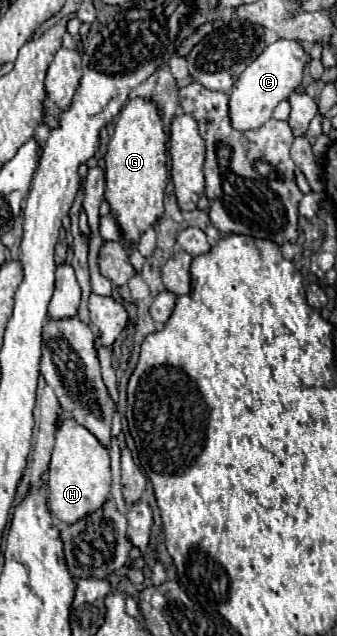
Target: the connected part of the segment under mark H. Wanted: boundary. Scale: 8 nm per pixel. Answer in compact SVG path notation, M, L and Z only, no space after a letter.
M72 417L60 421L56 429L54 451L48 469L48 509L62 523L76 523L84 515L96 511L110 497L112 473L108 449Z

